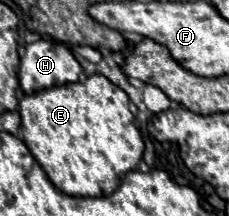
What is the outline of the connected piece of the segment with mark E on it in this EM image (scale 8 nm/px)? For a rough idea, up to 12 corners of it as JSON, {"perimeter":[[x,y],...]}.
{"perimeter":[[104,75],[26,95],[24,143],[66,195],[112,195],[144,141]]}

